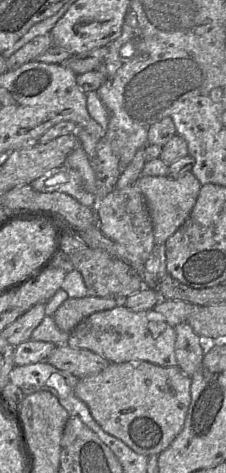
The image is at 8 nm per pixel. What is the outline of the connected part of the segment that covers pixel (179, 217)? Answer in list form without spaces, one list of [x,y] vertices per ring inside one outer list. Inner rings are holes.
[[[188,171],[176,179],[169,176],[142,174],[134,185],[139,188],[148,206],[153,224],[155,244],[165,244],[166,240],[184,224],[196,204],[201,188],[201,184],[192,171]]]

